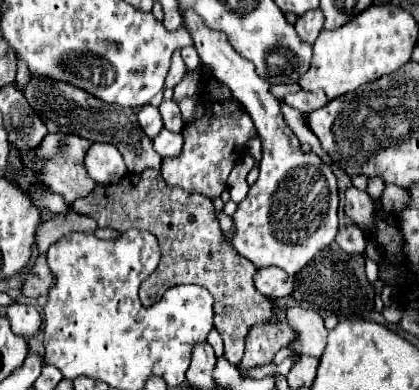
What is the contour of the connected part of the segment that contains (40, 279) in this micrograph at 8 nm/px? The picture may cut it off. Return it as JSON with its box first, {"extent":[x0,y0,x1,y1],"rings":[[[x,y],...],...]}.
{"extent":[21,254,53,298],"rings":[[[41,254],[27,270],[25,274],[25,280],[23,280],[23,288],[21,288],[21,294],[23,296],[29,296],[29,298],[39,298],[43,292],[49,290],[53,282],[53,276],[51,276],[51,270],[47,268],[47,262],[45,262],[45,254]]]}

